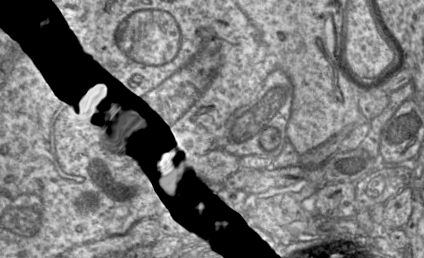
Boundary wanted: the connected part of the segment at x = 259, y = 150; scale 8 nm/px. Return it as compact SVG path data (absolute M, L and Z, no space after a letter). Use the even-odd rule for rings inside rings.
M275 69L267 76L256 97L249 104L237 109L228 119L217 147L238 157L279 156L288 140L287 126L291 117L292 101L293 85L290 78L281 69Z

